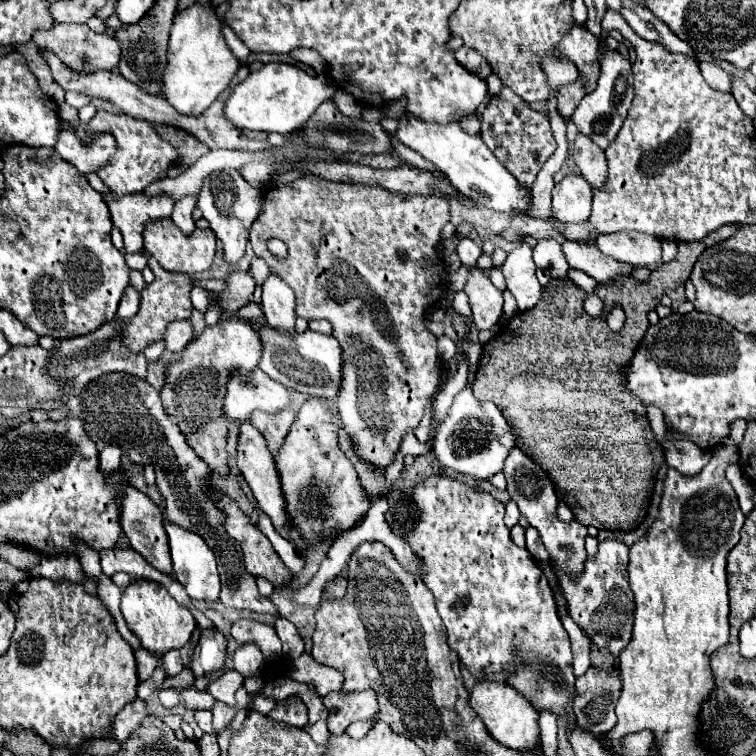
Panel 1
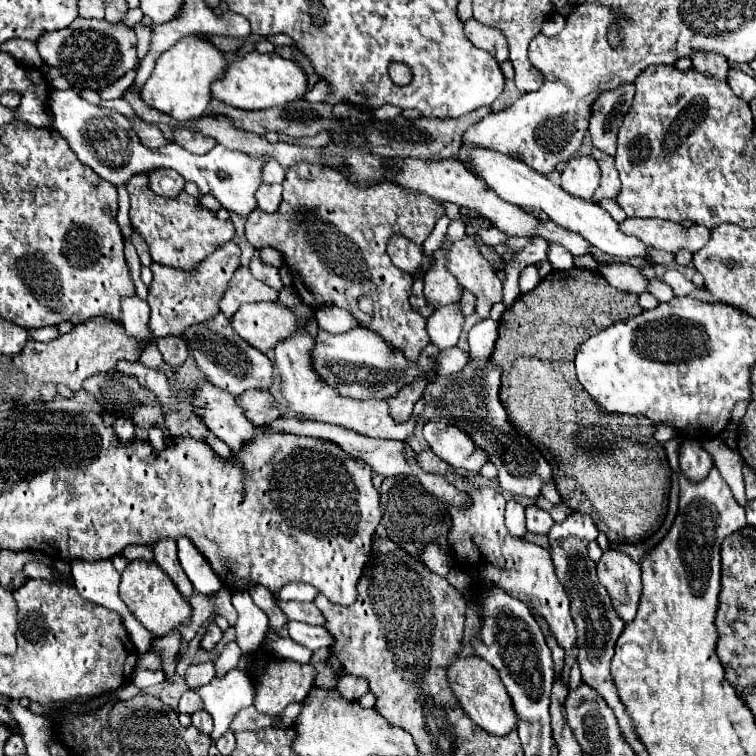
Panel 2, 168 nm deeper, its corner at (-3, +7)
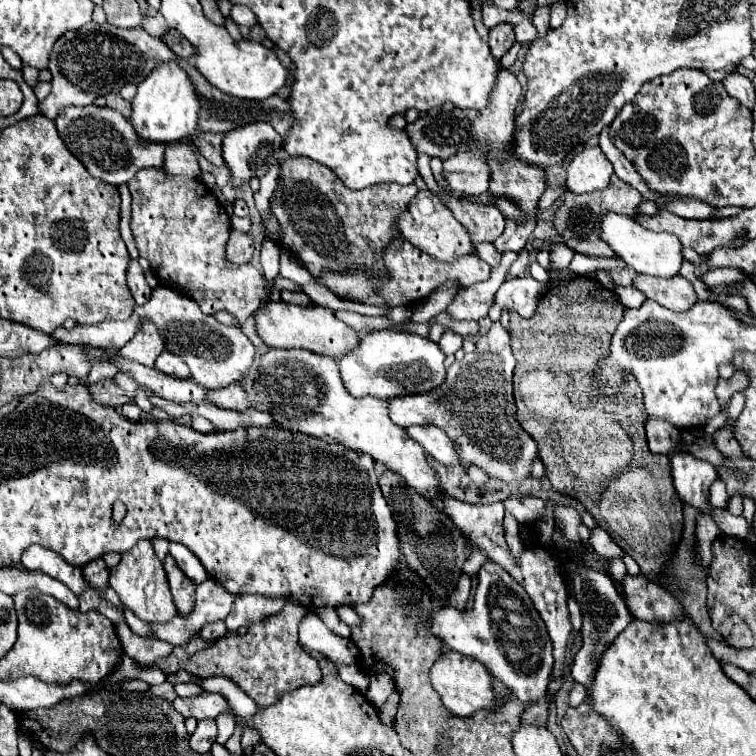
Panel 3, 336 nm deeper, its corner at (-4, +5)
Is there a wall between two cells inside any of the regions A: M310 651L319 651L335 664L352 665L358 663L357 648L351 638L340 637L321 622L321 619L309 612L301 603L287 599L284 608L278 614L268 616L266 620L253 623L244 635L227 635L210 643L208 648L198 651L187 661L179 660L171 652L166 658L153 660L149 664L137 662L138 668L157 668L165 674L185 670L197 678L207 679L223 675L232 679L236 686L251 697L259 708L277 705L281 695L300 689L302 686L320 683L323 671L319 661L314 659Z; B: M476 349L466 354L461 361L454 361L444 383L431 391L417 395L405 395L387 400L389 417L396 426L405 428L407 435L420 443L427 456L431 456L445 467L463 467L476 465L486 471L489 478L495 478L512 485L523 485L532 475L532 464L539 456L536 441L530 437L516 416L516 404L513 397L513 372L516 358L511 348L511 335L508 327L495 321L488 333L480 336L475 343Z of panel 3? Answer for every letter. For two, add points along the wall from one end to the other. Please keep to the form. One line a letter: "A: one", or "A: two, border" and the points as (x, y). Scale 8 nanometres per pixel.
A: two, border (309, 612), (298, 626), (299, 644), (309, 651)
B: two, border (405, 428), (423, 424), (439, 426), (456, 445), (463, 466)

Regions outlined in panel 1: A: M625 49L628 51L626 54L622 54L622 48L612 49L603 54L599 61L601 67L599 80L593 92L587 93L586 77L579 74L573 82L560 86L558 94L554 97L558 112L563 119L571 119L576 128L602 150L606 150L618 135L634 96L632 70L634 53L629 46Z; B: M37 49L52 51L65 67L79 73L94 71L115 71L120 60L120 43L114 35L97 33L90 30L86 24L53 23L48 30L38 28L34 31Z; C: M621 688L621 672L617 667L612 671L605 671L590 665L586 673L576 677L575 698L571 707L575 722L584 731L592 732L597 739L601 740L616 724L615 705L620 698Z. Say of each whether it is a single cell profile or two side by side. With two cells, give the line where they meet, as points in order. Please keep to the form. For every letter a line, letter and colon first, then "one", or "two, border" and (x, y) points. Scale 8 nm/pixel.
A: two, border (587, 93), (576, 105), (575, 110), (570, 116), (571, 118)
B: one
C: one

